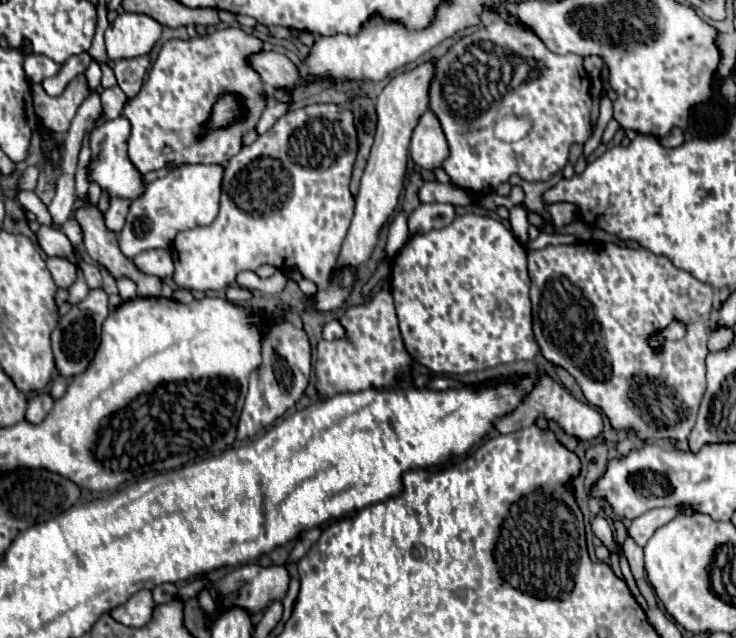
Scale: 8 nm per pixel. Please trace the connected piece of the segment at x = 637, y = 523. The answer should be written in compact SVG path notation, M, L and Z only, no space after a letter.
M674 505L674 507L660 507L660 509L646 511L644 515L636 517L632 521L632 525L628 527L628 535L640 547L644 547L648 543L648 539L654 535L654 531L660 529L660 527L664 527L666 523L670 523L678 513L694 515L694 509L692 509L692 505Z

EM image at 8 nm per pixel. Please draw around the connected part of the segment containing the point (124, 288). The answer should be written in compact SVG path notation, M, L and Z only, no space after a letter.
M118 277L118 279L116 279L116 285L118 285L120 297L122 297L124 301L136 297L136 283L134 283L132 279L128 279L128 277Z

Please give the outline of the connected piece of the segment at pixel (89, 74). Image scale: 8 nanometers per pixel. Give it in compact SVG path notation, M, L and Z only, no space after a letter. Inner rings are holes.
M92 61L85 72L85 76L89 89L93 93L100 84L100 80L102 77L101 66L98 65L98 63Z

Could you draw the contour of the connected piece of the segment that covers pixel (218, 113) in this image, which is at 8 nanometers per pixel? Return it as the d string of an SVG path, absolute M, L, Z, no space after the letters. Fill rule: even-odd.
M234 95L220 97L220 103L216 103L210 127L226 127L240 115L240 103Z

